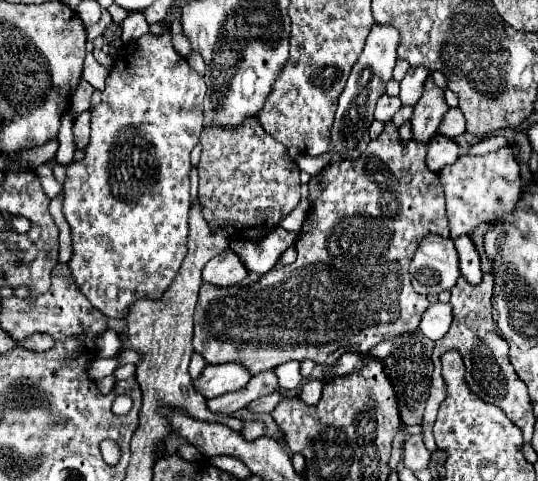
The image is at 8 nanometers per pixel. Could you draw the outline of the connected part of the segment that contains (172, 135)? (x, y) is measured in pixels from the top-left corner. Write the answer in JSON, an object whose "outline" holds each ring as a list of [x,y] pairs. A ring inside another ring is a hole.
{"outline":[[[170,33],[154,37],[154,35],[144,35],[144,39],[138,39],[130,45],[124,45],[118,55],[116,63],[106,79],[106,89],[102,91],[102,103],[98,103],[90,113],[92,113],[92,137],[88,147],[84,149],[86,157],[78,163],[70,163],[66,169],[66,181],[64,181],[64,207],[62,213],[70,225],[72,231],[72,257],[68,261],[72,277],[78,285],[78,289],[86,295],[86,299],[102,311],[106,317],[114,319],[124,319],[130,311],[130,307],[138,299],[162,299],[174,277],[178,275],[180,263],[186,257],[186,241],[188,241],[188,211],[190,211],[190,151],[200,139],[200,131],[204,125],[204,111],[202,111],[202,99],[206,93],[206,83],[200,73],[196,73],[184,57],[180,57],[174,47]]]}

